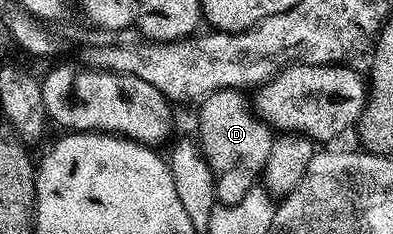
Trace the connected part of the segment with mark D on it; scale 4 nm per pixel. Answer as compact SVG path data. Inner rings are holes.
M224 89L211 92L198 104L200 121L196 124L195 135L198 137L201 154L206 158L210 170L216 173L216 198L224 206L242 202L249 190L257 187L266 166L266 158L270 158L270 146L274 139L273 129L256 115L250 107L249 97L247 100L244 96L247 95L239 89Z

